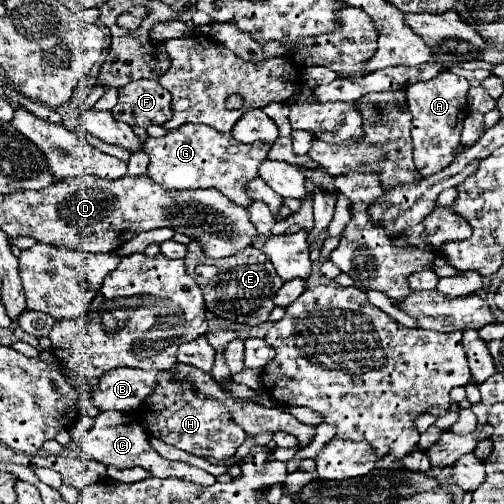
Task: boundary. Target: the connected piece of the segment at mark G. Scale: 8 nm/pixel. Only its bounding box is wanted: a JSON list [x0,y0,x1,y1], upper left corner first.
[144,124,268,206]

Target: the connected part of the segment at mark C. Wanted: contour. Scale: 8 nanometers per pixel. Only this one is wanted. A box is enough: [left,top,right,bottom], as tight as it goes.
[80,412,216,487]

